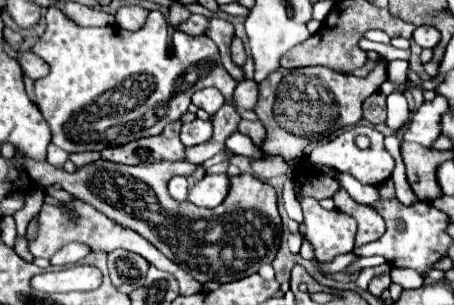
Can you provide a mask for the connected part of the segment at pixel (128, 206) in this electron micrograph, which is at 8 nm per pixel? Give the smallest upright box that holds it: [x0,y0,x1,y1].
[23,156,281,284]

